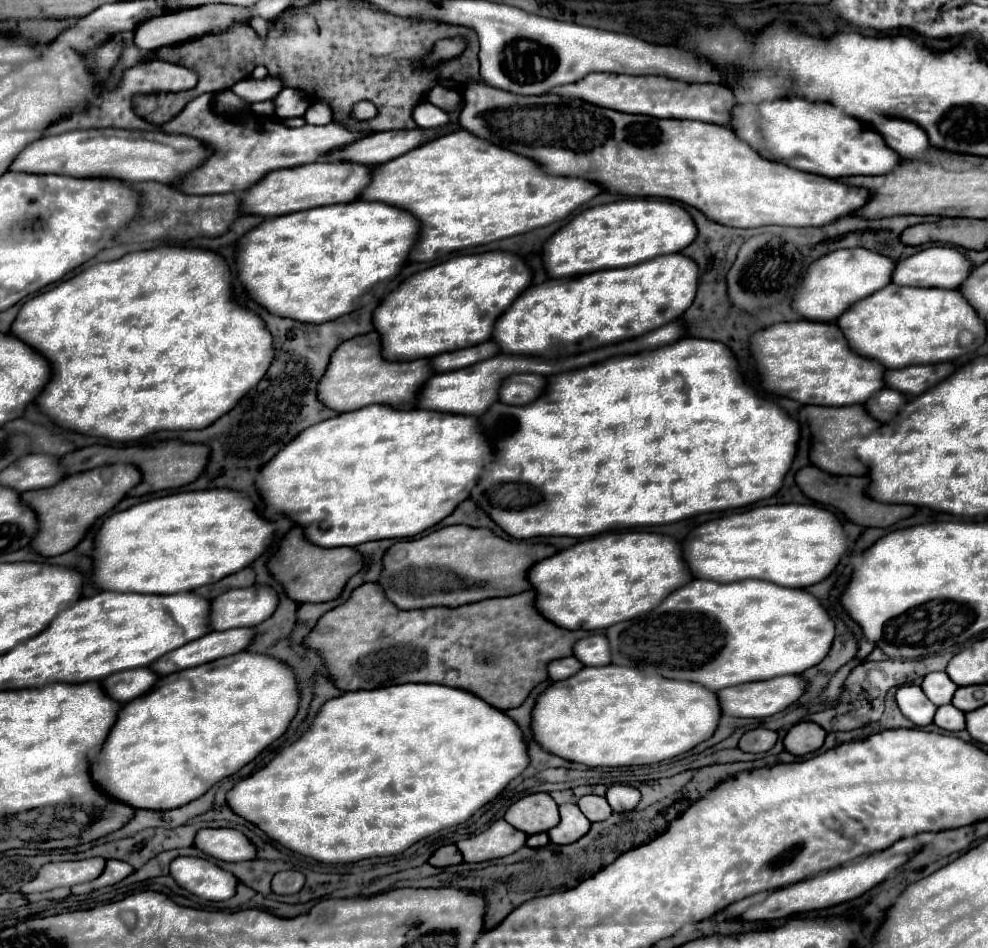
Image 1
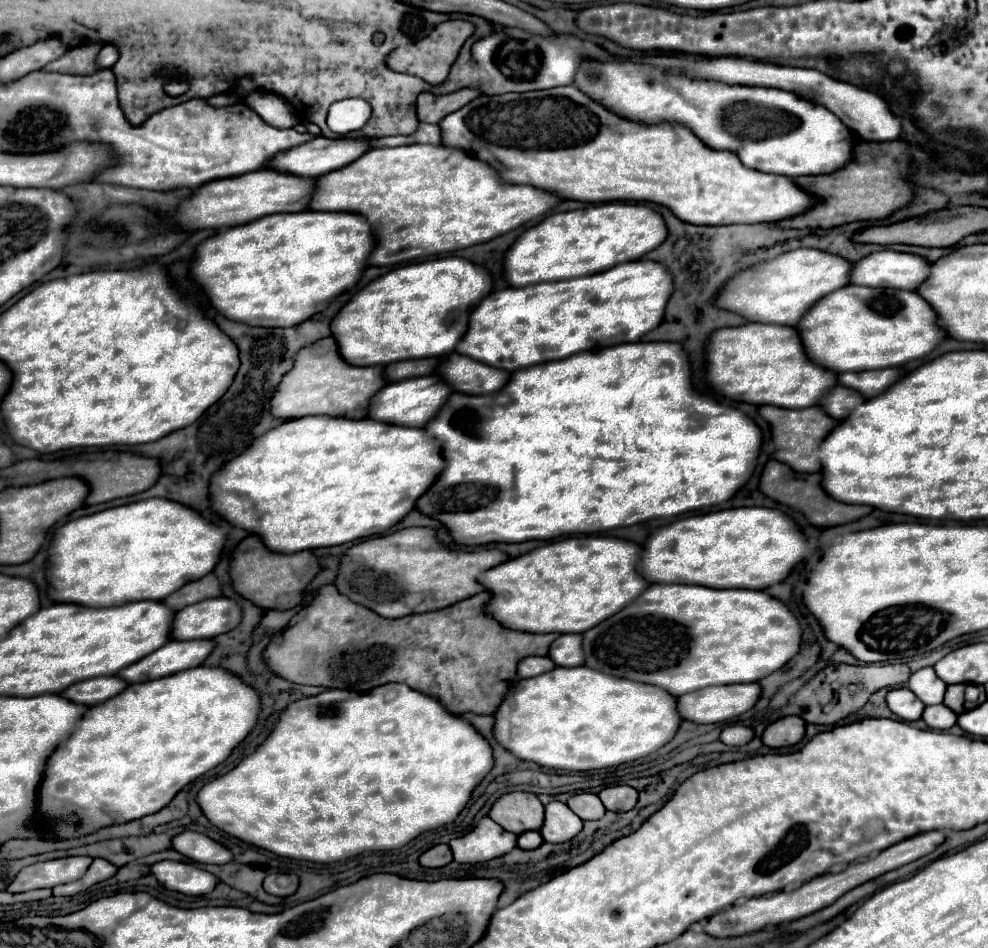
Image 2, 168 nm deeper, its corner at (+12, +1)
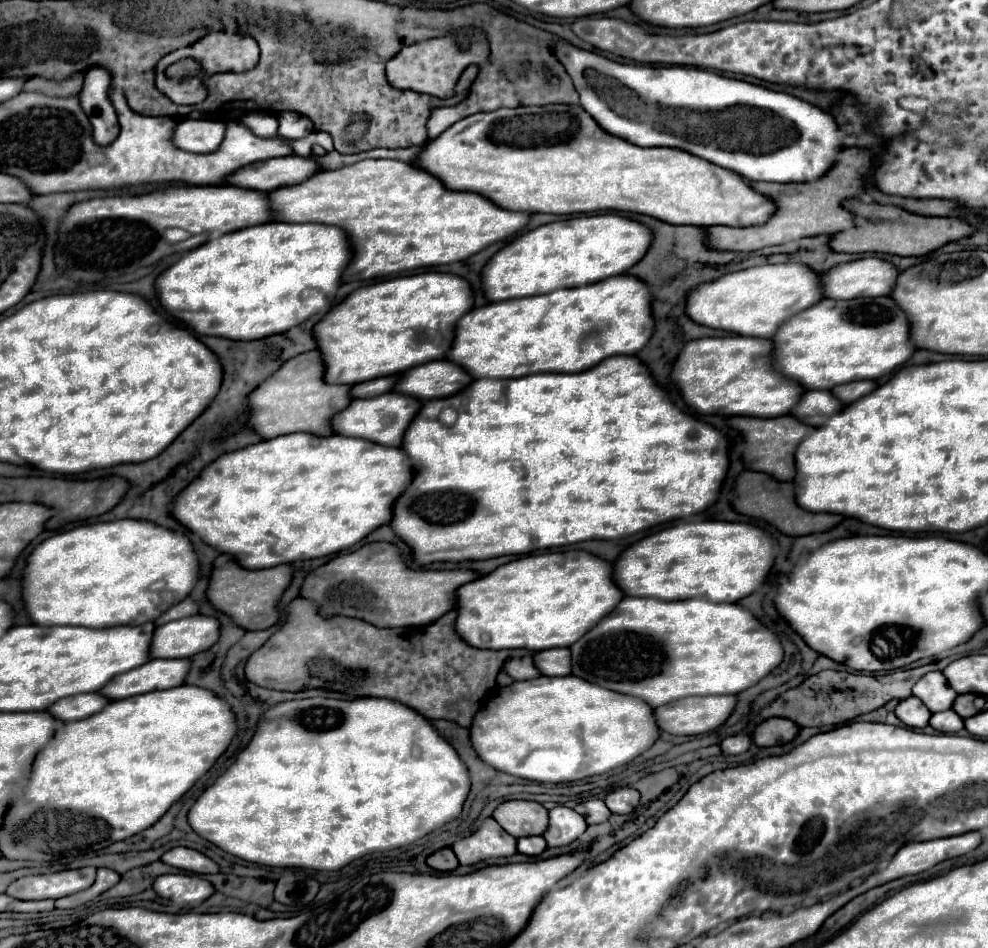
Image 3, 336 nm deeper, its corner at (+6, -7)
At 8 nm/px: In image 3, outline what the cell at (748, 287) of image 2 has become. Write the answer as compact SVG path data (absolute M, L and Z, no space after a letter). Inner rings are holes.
M798 262L764 264L724 274L710 284L702 284L698 292L690 294L686 312L694 322L710 328L720 328L742 336L772 338L788 318L818 304L824 298L822 278L810 266Z

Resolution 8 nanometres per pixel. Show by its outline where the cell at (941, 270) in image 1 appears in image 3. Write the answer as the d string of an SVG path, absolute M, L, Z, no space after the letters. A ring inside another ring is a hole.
M862 258L840 264L822 276L828 298L852 300L858 296L888 296L898 280L898 268L880 258Z

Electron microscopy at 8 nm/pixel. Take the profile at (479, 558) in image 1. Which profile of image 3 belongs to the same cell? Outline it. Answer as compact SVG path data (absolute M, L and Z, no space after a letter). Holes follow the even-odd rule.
M390 542L364 544L356 552L340 554L310 572L300 596L314 600L324 616L350 616L368 620L378 628L428 626L456 608L456 590L480 578L476 570L424 570L408 568L402 552Z

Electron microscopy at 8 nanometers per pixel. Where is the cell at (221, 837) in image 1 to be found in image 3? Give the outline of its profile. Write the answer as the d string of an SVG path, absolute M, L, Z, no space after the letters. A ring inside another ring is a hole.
M182 846L168 850L162 856L162 862L170 864L174 868L180 868L180 870L194 872L194 874L216 874L216 872L220 872L220 866L214 860L210 860L208 856L204 856L198 850L190 850L190 848L182 848Z

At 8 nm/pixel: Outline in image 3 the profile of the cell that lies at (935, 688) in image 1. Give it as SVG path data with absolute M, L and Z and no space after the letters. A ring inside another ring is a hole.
M928 672L926 676L922 676L914 688L912 694L918 696L926 708L930 708L930 712L942 712L942 710L950 710L954 698L958 696L950 684L946 684L946 678L942 676L942 672Z

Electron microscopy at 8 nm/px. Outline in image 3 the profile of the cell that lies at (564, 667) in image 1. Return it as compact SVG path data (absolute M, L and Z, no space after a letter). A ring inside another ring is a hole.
M530 656L508 660L508 662L504 664L504 670L506 670L514 680L532 680L532 678L542 676L540 670L534 666L534 662L532 662Z

